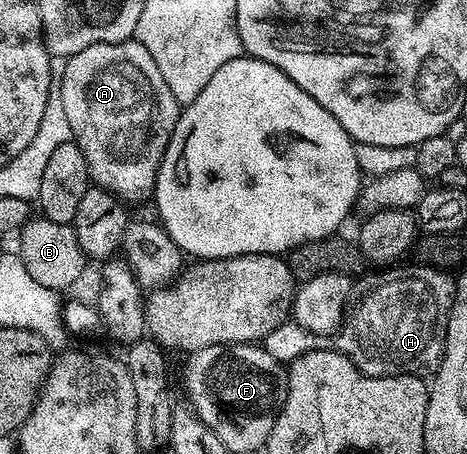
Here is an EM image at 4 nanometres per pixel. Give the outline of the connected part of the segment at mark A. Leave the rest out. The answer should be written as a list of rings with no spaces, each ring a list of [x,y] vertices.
[[[134,38],[123,43],[98,43],[81,49],[81,53],[68,55],[64,77],[57,82],[66,120],[72,130],[73,142],[85,153],[92,184],[105,191],[112,191],[125,201],[150,196],[155,189],[155,178],[163,160],[169,137],[179,120],[181,104],[169,93],[157,61],[149,49]]]

